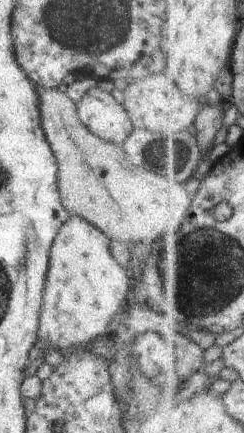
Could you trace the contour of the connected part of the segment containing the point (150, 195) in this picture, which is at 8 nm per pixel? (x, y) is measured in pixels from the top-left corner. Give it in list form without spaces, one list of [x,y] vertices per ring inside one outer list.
[[[36,86],[39,96],[39,111],[43,133],[51,146],[58,165],[58,188],[63,207],[68,211],[69,217],[76,216],[91,225],[94,225],[108,240],[117,240],[131,246],[136,251],[143,253],[149,243],[155,241],[165,233],[182,230],[186,221],[190,218],[190,209],[194,200],[193,185],[161,179],[153,171],[135,167],[127,161],[125,153],[115,147],[113,143],[107,143],[104,139],[91,133],[81,123],[76,112],[76,103],[66,93],[56,88],[52,90]]]

